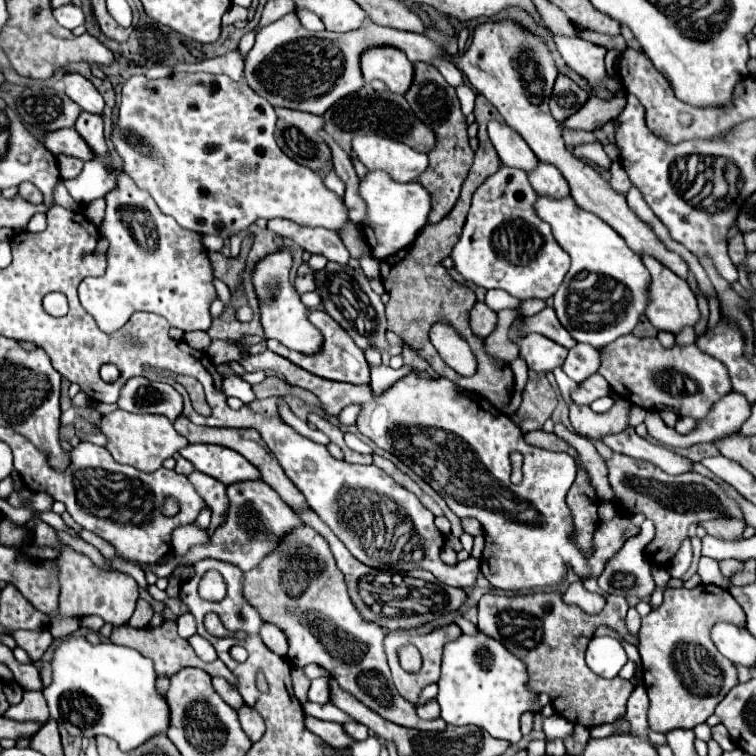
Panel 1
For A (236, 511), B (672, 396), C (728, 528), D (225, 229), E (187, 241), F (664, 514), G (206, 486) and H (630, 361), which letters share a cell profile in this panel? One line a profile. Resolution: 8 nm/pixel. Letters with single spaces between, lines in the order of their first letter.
A
B H
C
D
E
F
G

